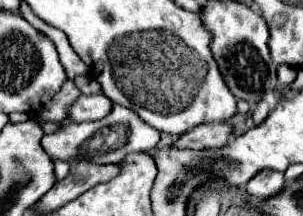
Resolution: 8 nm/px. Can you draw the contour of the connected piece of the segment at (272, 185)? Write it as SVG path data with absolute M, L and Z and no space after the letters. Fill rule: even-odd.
M261 170L261 174L255 174L245 188L253 198L263 200L269 198L271 194L277 194L283 186L285 186L283 174L277 174L277 170Z

